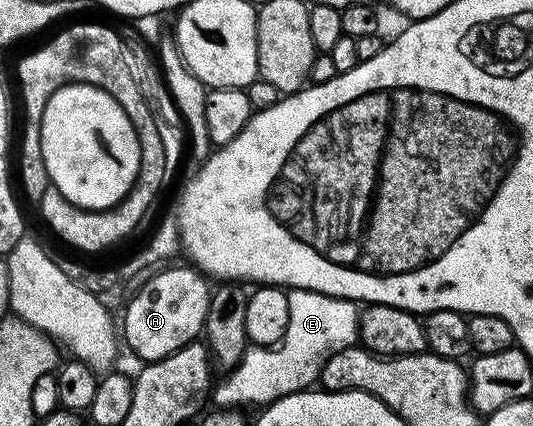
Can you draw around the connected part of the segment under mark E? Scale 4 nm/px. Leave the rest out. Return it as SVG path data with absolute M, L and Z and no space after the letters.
M292 290L287 296L287 332L283 342L277 349L266 352L267 355L267 375L279 387L243 387L242 370L236 369L223 379L223 387L216 386L213 391L213 399L216 399L218 406L223 409L235 409L238 403L263 403L270 405L276 399L281 399L285 395L291 395L295 391L305 391L312 386L311 383L320 378L323 367L329 357L333 357L338 351L343 351L347 347L356 346L359 338L359 313L360 308L350 299L338 299L332 295L322 295L316 291Z

